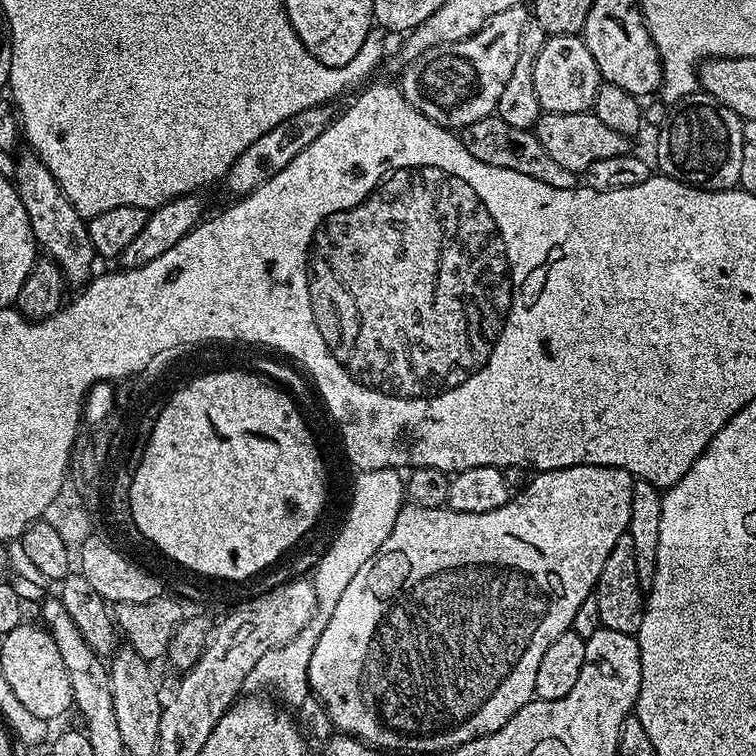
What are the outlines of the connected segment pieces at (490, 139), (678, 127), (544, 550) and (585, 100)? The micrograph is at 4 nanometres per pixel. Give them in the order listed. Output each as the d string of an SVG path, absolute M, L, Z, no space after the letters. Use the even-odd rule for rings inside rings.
M498 115L487 116L478 122L470 122L462 130L462 139L466 150L478 158L478 162L486 162L486 166L498 166L502 170L518 170L518 174L526 174L526 178L534 178L538 182L546 182L546 186L566 190L578 184L577 173L566 170L566 166L556 161L538 142L535 131L518 126L510 126L510 122L502 122Z
M702 90L685 96L673 108L676 109L667 113L659 129L655 167L665 176L695 188L706 188L709 192L737 187L742 174L745 146L742 134L744 121L740 115Z
M575 464L569 468L535 473L529 483L508 499L506 506L498 506L498 510L462 514L447 506L427 508L405 502L394 522L394 530L390 530L390 538L382 542L375 558L366 561L362 570L354 574L350 586L342 590L342 598L338 598L334 614L330 614L330 622L326 622L326 630L322 630L318 646L314 646L314 654L310 654L308 687L311 695L320 701L341 733L363 740L373 748L389 748L392 752L444 754L449 748L457 748L506 726L506 722L510 722L510 718L514 718L522 706L533 700L534 674L538 674L538 662L542 662L546 646L550 646L558 634L571 629L578 606L582 606L582 602L595 593L598 574L602 574L602 566L606 566L606 558L610 558L614 542L626 535L633 483L633 476L621 468Z
M548 36L542 46L542 54L538 54L538 62L534 62L534 90L538 94L538 102L541 109L546 112L587 112L592 107L594 98L598 94L601 86L600 71L594 62L594 54L590 54L590 50L586 46L586 42L580 36Z

